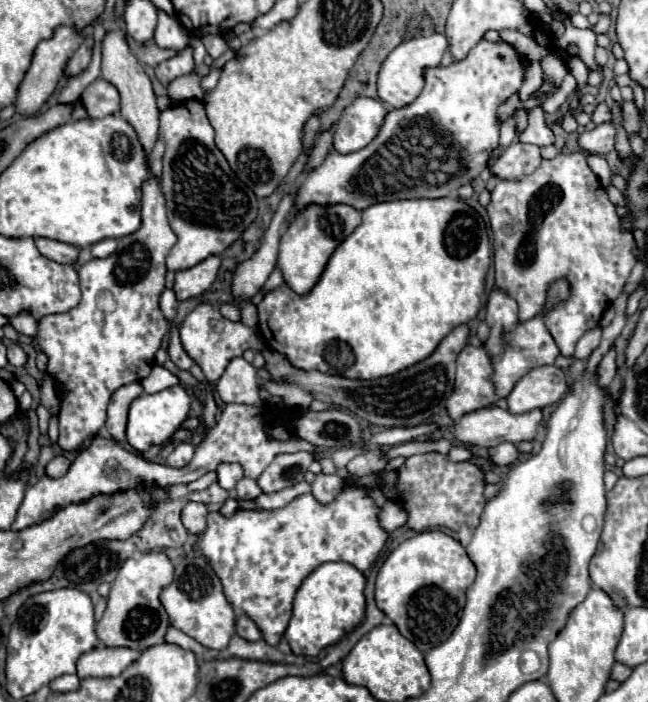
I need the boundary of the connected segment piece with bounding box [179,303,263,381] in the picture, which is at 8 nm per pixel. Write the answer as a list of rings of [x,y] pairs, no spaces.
[[[199,303],[183,321],[183,325],[179,327],[181,333],[181,343],[185,353],[201,367],[201,371],[205,373],[205,377],[209,381],[217,381],[221,377],[221,373],[225,371],[227,363],[233,357],[241,357],[243,351],[247,349],[263,349],[263,339],[259,329],[251,329],[243,323],[233,323],[229,319],[225,319],[219,309],[215,309],[209,303]]]

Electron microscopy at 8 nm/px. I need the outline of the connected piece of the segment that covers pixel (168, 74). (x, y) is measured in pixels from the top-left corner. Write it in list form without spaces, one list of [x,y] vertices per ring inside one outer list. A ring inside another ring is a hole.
[[[185,47],[177,57],[169,59],[169,61],[163,61],[161,65],[155,67],[155,73],[159,77],[159,81],[163,85],[167,85],[169,81],[181,77],[181,75],[187,75],[195,69],[195,63],[193,63],[193,55],[191,55],[191,49]]]

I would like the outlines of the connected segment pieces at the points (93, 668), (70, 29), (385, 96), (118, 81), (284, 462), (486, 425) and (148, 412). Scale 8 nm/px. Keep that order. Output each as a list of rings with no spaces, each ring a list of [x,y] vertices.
[[[95,647],[77,661],[79,679],[85,677],[117,677],[127,665],[139,657],[139,651],[123,647]]]
[[[59,25],[53,33],[51,39],[45,39],[37,45],[35,53],[33,53],[33,61],[31,67],[19,87],[19,95],[17,95],[17,113],[21,115],[33,115],[35,111],[39,111],[39,107],[47,101],[47,97],[55,91],[59,79],[63,77],[63,69],[65,63],[69,61],[69,57],[75,53],[75,47],[79,47],[79,43],[83,43],[83,33],[77,31],[73,25]]]
[[[431,33],[431,35],[421,35],[421,37],[413,37],[409,41],[403,41],[383,61],[383,67],[381,67],[379,79],[377,79],[379,97],[389,107],[405,107],[411,101],[415,101],[423,89],[423,69],[439,65],[445,49],[447,49],[447,39],[443,33]]]
[[[121,27],[109,31],[103,39],[103,61],[101,61],[101,77],[109,83],[113,83],[123,99],[121,103],[121,117],[137,131],[137,137],[143,145],[143,151],[147,153],[147,157],[153,151],[153,145],[157,141],[157,133],[159,133],[159,109],[155,105],[155,93],[151,89],[151,81],[147,77],[147,73],[143,71],[141,63],[137,61],[137,57],[133,57],[127,49],[127,41],[125,41],[125,31]]]
[[[303,451],[277,455],[271,461],[271,465],[259,475],[257,485],[263,489],[263,493],[275,493],[285,487],[291,487],[303,481],[311,461],[313,461],[313,455],[303,453]]]
[[[487,407],[487,409],[479,409],[473,413],[467,413],[459,419],[459,423],[451,429],[453,435],[465,443],[465,445],[479,445],[479,447],[495,447],[503,441],[511,441],[511,443],[521,443],[521,441],[533,441],[537,435],[537,427],[543,419],[541,409],[523,413],[523,415],[513,415],[507,409],[501,407]]]
[[[175,385],[175,387],[169,387],[169,389],[163,389],[159,393],[153,393],[153,395],[139,395],[133,403],[131,403],[131,409],[129,409],[129,421],[127,421],[127,443],[139,451],[139,453],[147,453],[153,445],[161,445],[165,443],[177,429],[179,425],[185,421],[187,413],[189,413],[189,393],[181,387],[181,385]]]

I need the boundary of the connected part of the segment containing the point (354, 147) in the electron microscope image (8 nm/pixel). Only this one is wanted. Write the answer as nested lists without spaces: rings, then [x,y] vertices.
[[[359,97],[343,111],[335,129],[333,149],[345,155],[367,147],[379,133],[385,115],[387,109],[381,101]]]

